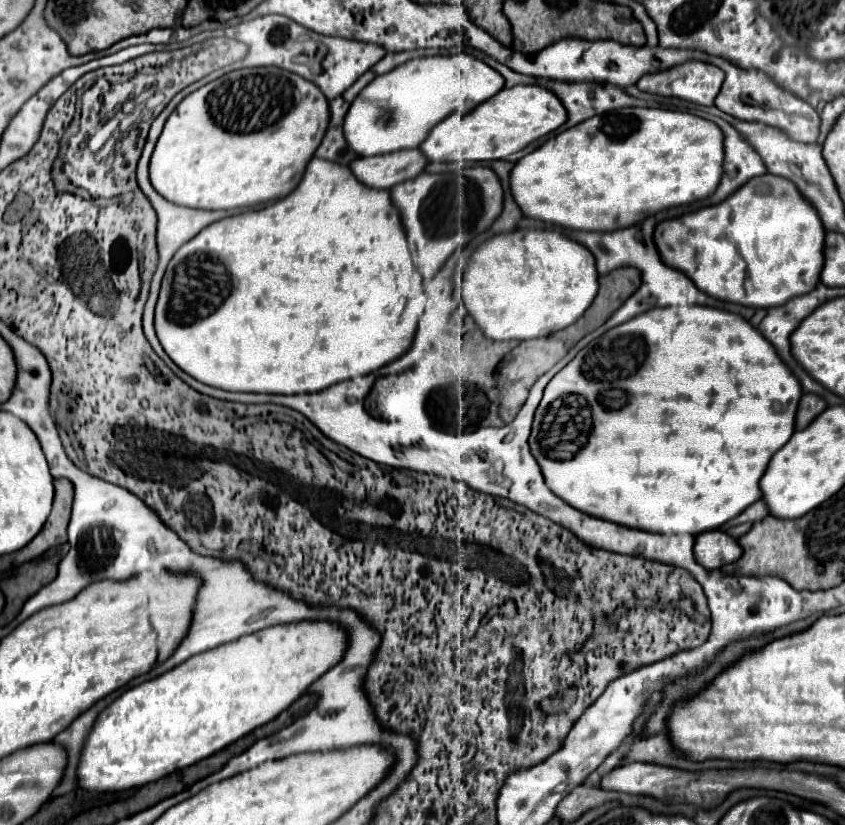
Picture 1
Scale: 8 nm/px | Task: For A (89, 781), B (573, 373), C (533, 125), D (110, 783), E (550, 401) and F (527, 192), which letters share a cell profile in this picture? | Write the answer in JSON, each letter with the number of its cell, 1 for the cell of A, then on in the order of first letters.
{"A":1,"B":2,"C":3,"D":1,"E":2,"F":4}

